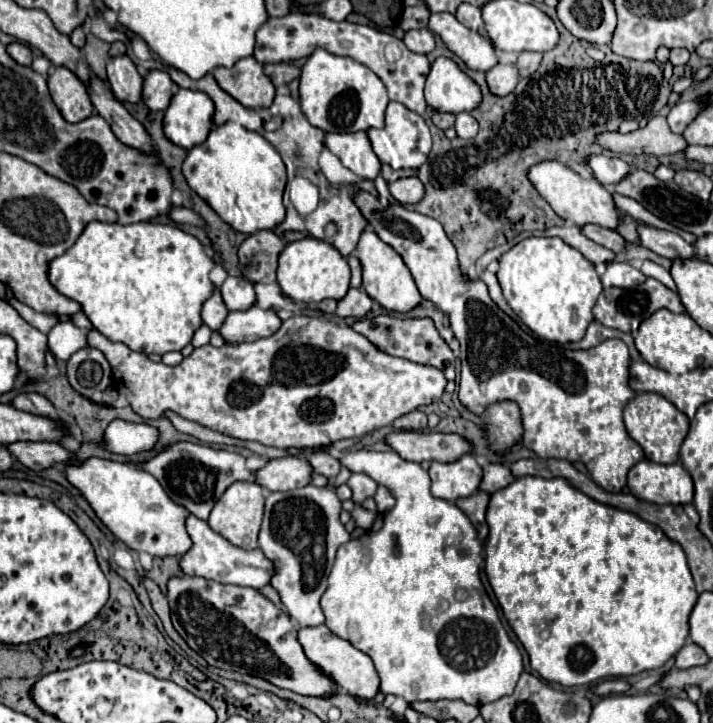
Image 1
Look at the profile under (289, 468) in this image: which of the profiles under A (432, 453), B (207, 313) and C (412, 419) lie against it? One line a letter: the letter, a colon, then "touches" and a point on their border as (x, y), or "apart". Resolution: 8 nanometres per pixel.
A: apart
B: apart
C: apart

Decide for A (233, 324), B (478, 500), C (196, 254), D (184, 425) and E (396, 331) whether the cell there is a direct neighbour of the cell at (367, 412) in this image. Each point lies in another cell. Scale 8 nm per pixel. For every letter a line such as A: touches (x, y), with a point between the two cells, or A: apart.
A: touches (256, 339)
B: apart
C: touches (119, 342)
D: touches (213, 429)
E: touches (397, 355)

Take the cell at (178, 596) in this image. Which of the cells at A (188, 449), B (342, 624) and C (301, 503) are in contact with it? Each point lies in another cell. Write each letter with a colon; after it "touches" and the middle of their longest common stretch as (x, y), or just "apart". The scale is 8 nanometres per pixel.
A: apart
B: apart
C: touches (290, 615)

